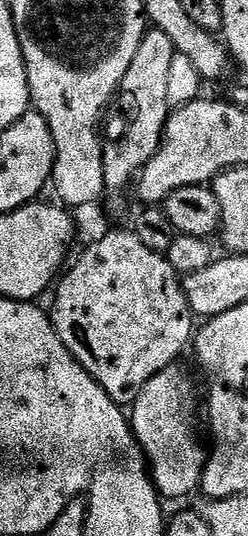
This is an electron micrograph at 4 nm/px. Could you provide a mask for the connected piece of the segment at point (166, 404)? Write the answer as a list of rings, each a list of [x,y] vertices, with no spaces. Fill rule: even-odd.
[[[173,364],[153,375],[153,379],[141,387],[141,395],[137,395],[134,405],[129,409],[131,430],[147,455],[155,490],[160,498],[168,502],[200,492],[203,469],[208,459],[205,445],[203,449],[199,433],[195,430],[195,385],[190,375],[179,368],[178,364]]]

